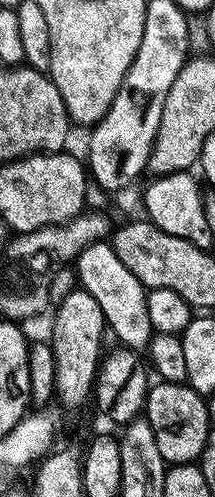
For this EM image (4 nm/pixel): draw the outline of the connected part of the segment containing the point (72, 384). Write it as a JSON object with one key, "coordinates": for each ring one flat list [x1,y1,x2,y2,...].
{"coordinates":[[73,288,60,302,56,319,52,322,50,341,54,352,56,394,73,408,80,408,89,401,96,385,96,371,100,369,102,353,100,345,106,335,106,323,98,300,84,290]]}

